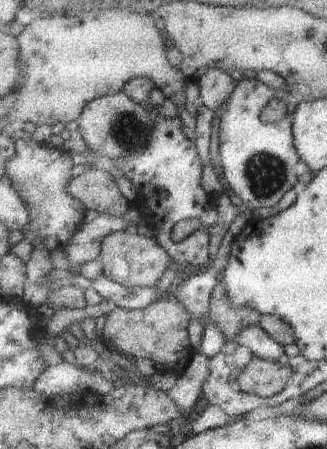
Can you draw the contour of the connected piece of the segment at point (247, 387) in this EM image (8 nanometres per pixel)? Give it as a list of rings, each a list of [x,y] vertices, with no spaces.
[[[253,356],[237,381],[242,392],[266,399],[285,389],[292,375],[293,370],[289,364],[281,365],[278,361]]]

